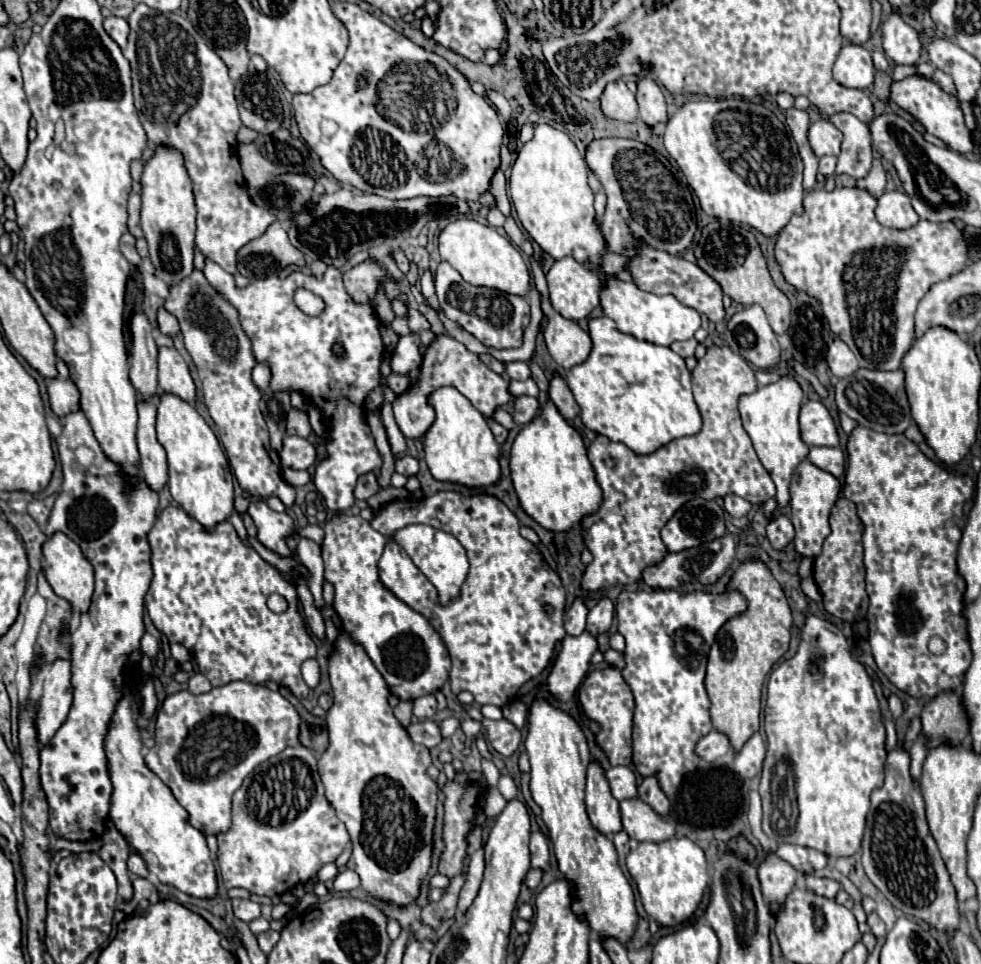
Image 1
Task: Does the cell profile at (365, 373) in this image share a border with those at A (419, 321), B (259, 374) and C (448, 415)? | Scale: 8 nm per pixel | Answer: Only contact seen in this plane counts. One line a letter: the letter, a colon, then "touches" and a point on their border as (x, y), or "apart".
A: apart
B: touches (270, 371)
C: apart

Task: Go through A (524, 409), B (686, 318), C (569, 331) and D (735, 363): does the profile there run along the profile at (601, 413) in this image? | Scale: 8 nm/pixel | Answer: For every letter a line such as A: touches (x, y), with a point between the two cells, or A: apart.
A: apart
B: touches (632, 335)
C: touches (589, 352)
D: touches (668, 441)

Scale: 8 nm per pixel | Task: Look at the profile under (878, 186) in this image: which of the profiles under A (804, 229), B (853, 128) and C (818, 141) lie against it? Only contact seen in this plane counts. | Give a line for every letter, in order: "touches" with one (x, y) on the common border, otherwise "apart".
A: touches (867, 191)
B: touches (869, 171)
C: apart

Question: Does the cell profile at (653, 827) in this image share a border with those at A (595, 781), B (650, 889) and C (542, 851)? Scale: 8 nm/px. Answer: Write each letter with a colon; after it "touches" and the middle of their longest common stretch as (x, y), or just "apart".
A: touches (620, 815)
B: touches (656, 842)
C: apart

